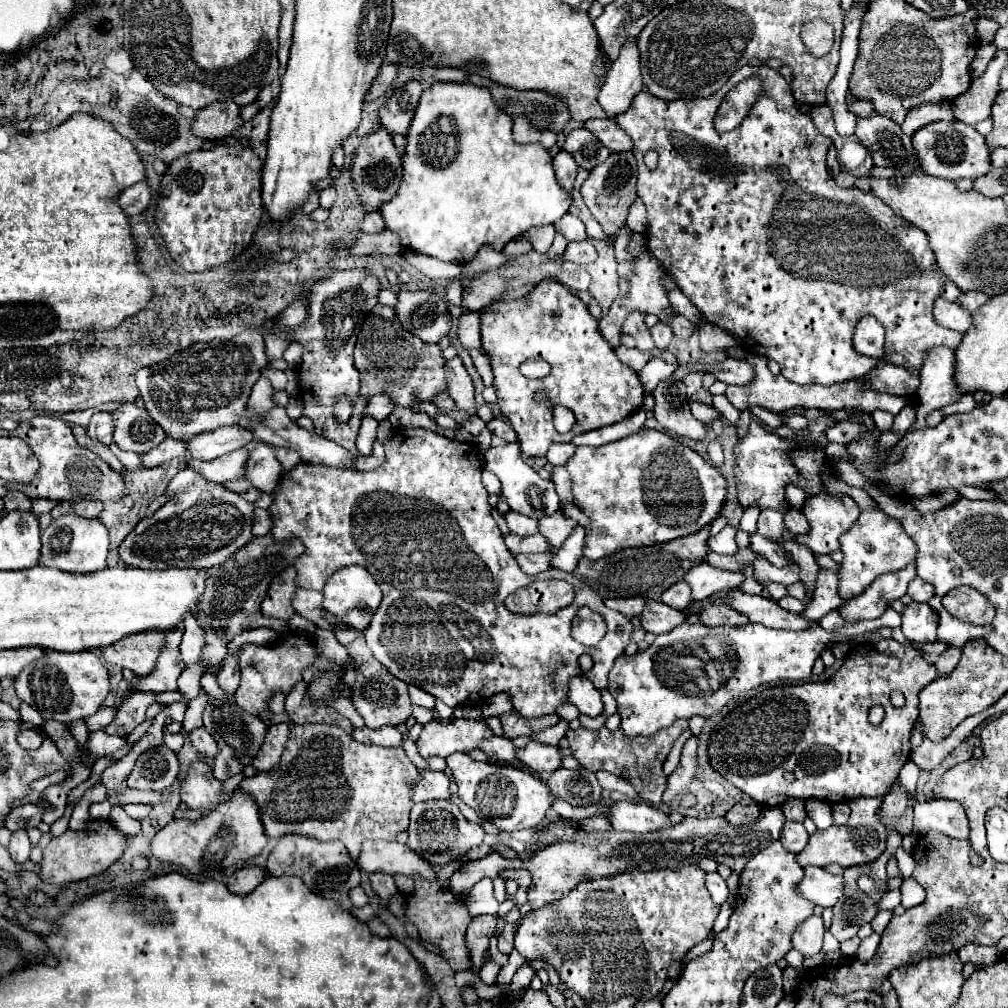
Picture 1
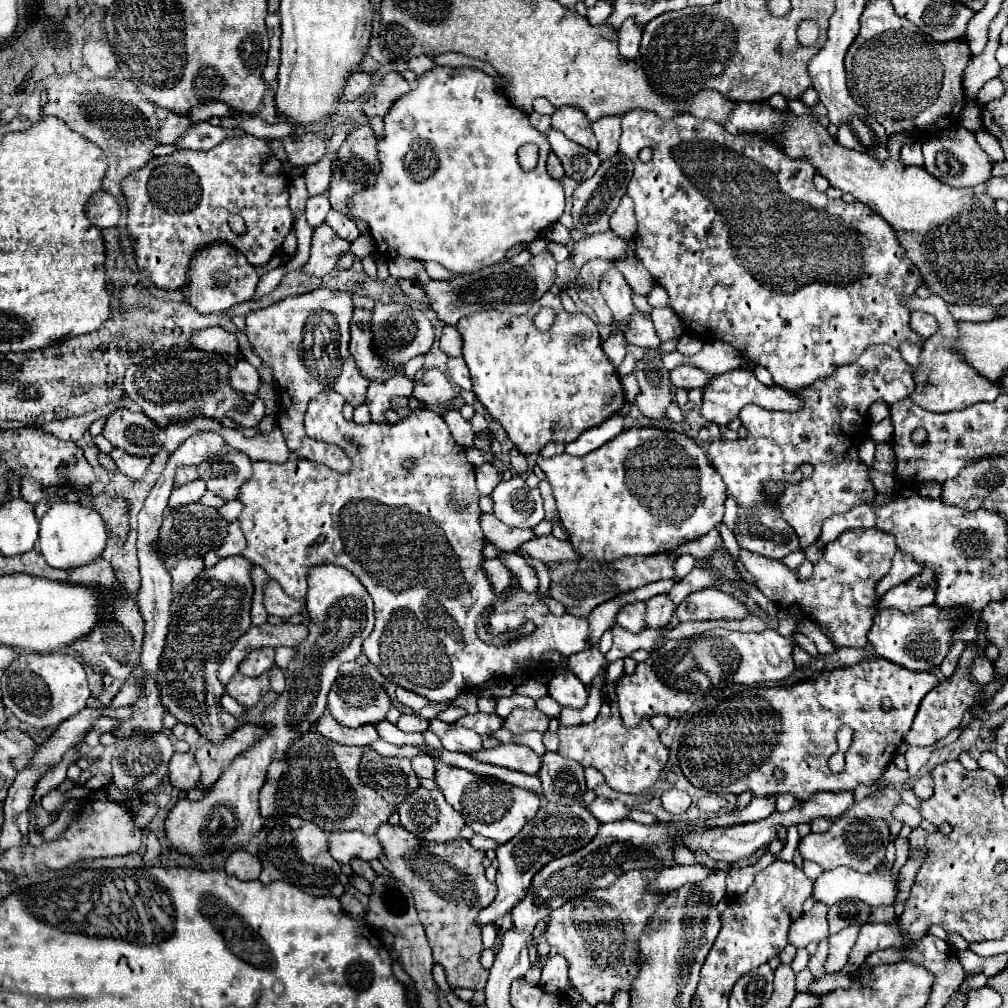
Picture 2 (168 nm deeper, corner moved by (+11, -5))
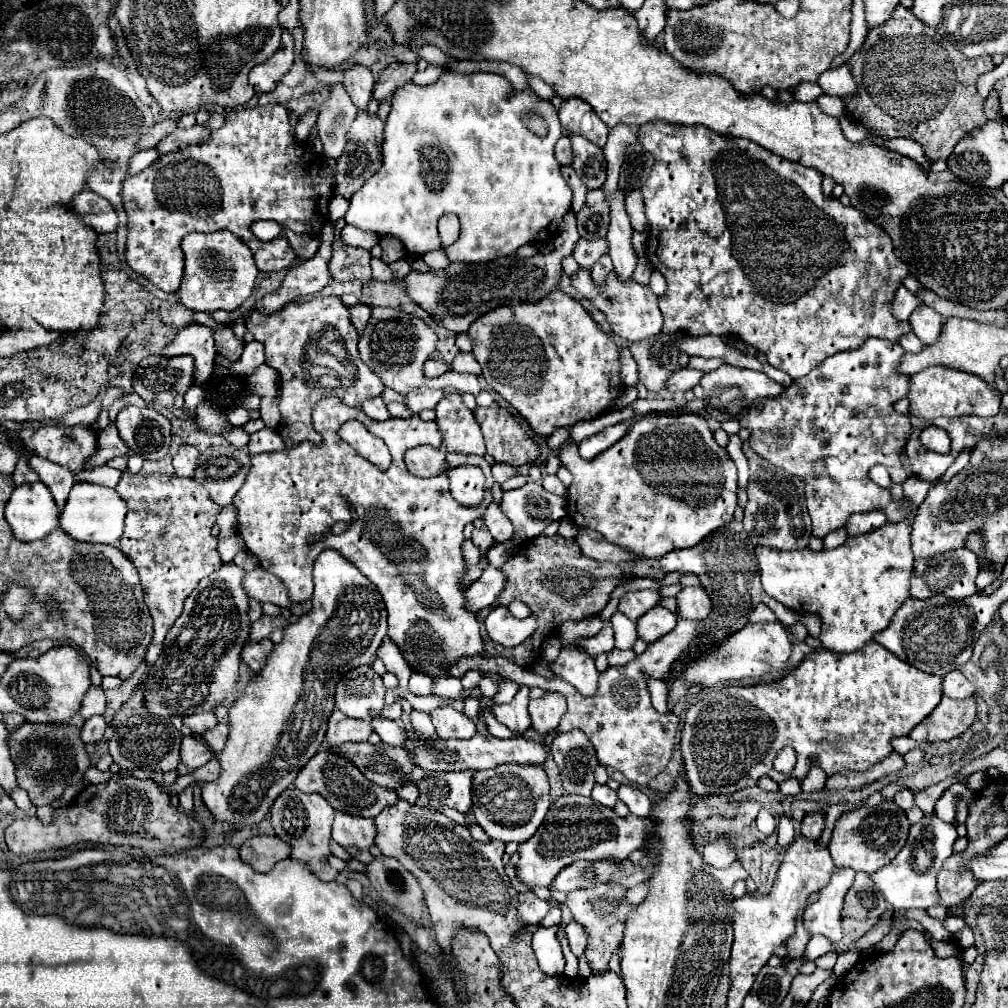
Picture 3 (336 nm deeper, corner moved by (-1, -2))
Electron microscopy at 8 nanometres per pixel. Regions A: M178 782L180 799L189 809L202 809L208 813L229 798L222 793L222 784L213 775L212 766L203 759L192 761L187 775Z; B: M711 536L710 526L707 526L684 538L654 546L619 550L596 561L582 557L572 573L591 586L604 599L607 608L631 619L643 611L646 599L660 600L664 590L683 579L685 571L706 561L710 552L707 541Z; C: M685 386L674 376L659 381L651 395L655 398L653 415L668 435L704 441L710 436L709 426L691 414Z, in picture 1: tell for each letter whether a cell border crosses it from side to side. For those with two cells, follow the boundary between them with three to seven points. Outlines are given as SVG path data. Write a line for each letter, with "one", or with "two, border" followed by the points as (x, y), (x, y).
A: one
B: two, border (604, 599), (606, 597), (631, 595), (641, 595), (645, 599)
C: one

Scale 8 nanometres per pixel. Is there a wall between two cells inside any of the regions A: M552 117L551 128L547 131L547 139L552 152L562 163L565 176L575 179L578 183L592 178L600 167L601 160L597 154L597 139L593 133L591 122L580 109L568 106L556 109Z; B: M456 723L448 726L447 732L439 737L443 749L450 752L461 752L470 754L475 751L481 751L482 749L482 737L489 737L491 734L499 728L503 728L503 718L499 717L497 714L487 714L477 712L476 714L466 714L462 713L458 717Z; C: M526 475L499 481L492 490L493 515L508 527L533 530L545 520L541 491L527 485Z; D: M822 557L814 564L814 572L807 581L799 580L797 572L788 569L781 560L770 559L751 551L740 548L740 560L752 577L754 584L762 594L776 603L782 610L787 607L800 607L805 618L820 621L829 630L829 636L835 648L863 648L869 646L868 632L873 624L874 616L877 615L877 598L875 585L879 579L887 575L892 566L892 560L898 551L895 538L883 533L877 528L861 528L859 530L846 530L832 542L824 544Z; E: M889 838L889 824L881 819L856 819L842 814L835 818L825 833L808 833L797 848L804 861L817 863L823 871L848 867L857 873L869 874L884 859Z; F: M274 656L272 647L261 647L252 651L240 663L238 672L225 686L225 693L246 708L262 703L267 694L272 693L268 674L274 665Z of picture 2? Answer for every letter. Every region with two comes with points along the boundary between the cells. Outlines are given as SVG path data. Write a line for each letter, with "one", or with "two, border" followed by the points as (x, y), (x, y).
A: two, border (551, 128), (559, 130), (578, 144), (596, 152)
B: two, border (454, 724), (470, 728), (482, 736)
C: one
D: one
E: one
F: two, border (238, 672), (248, 676), (258, 676), (263, 672), (268, 672)

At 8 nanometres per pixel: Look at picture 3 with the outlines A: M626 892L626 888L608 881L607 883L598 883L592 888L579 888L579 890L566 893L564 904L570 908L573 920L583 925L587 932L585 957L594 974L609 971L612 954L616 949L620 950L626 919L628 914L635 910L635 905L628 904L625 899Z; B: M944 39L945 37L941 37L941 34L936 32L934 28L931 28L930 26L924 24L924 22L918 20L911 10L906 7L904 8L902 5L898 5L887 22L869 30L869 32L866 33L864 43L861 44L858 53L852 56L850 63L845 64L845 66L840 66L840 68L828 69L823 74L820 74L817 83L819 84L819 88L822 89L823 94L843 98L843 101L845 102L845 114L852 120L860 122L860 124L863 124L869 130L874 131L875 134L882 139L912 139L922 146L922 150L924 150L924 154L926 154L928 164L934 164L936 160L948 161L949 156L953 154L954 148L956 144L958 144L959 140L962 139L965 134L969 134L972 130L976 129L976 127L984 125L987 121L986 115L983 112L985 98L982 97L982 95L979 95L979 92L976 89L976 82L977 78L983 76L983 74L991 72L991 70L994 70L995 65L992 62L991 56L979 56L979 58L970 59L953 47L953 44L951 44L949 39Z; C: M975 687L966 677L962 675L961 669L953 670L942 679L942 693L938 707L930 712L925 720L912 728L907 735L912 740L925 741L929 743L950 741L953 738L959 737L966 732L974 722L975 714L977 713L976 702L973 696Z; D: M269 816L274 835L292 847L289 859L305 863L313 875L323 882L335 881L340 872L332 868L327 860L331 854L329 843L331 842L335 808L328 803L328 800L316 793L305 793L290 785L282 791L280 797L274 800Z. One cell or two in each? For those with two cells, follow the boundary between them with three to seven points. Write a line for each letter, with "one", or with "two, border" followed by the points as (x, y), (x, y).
A: one
B: two, border (849, 63), (849, 70), (856, 84), (856, 91), (851, 96), (843, 98)
C: two, border (943, 696), (954, 699), (971, 697)
D: one

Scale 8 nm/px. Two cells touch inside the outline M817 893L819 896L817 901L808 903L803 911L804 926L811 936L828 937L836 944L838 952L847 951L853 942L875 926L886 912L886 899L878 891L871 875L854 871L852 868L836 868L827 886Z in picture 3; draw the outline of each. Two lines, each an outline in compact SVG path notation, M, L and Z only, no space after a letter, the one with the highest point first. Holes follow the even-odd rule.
M835 869L827 886L817 892L817 901L808 903L803 911L803 922L809 935L826 936L833 944L842 941L844 929L841 926L841 912L846 894L854 880L854 869Z
M855 871L855 880L849 888L841 912L841 926L844 934L836 944L838 952L845 952L876 925L886 912L887 902L873 883L871 875Z

